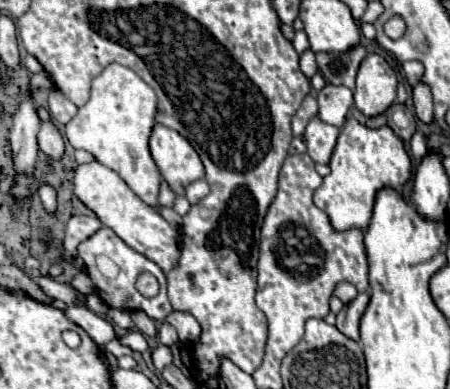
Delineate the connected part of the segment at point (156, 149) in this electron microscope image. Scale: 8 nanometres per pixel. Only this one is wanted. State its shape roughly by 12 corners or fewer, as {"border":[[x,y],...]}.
{"border":[[155,124],[149,148],[175,194],[205,178],[199,154],[177,130]]}

